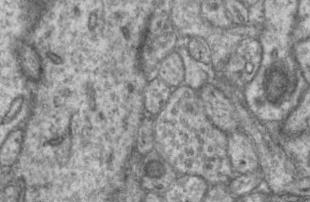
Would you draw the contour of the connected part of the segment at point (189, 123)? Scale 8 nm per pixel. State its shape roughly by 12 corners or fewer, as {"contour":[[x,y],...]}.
{"contour":[[182,83],[153,117],[154,150],[210,186],[234,171],[227,135]]}

